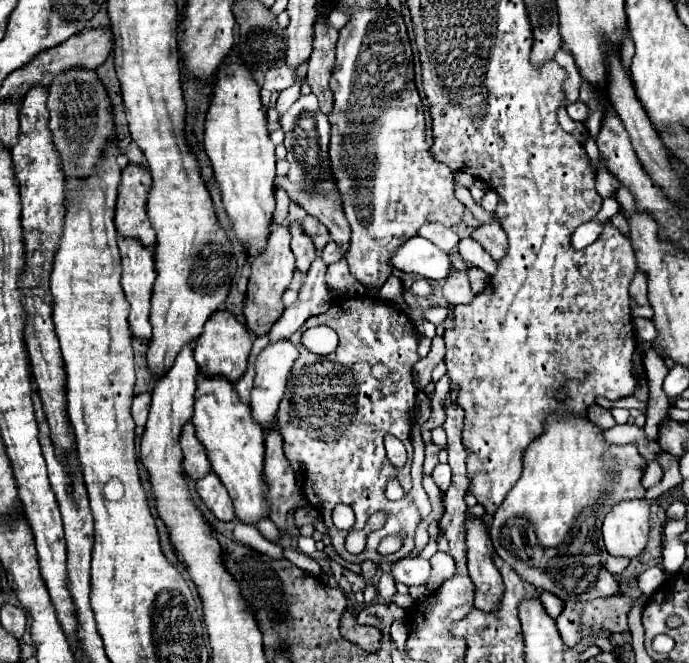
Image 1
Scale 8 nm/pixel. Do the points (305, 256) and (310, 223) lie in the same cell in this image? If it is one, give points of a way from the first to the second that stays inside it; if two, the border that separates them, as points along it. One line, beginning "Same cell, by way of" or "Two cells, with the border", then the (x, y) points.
Two cells, with the border (301, 222), (303, 229), (306, 231), (306, 234), (310, 236), (310, 238), (313, 240), (314, 246), (316, 247), (316, 250), (318, 252)

